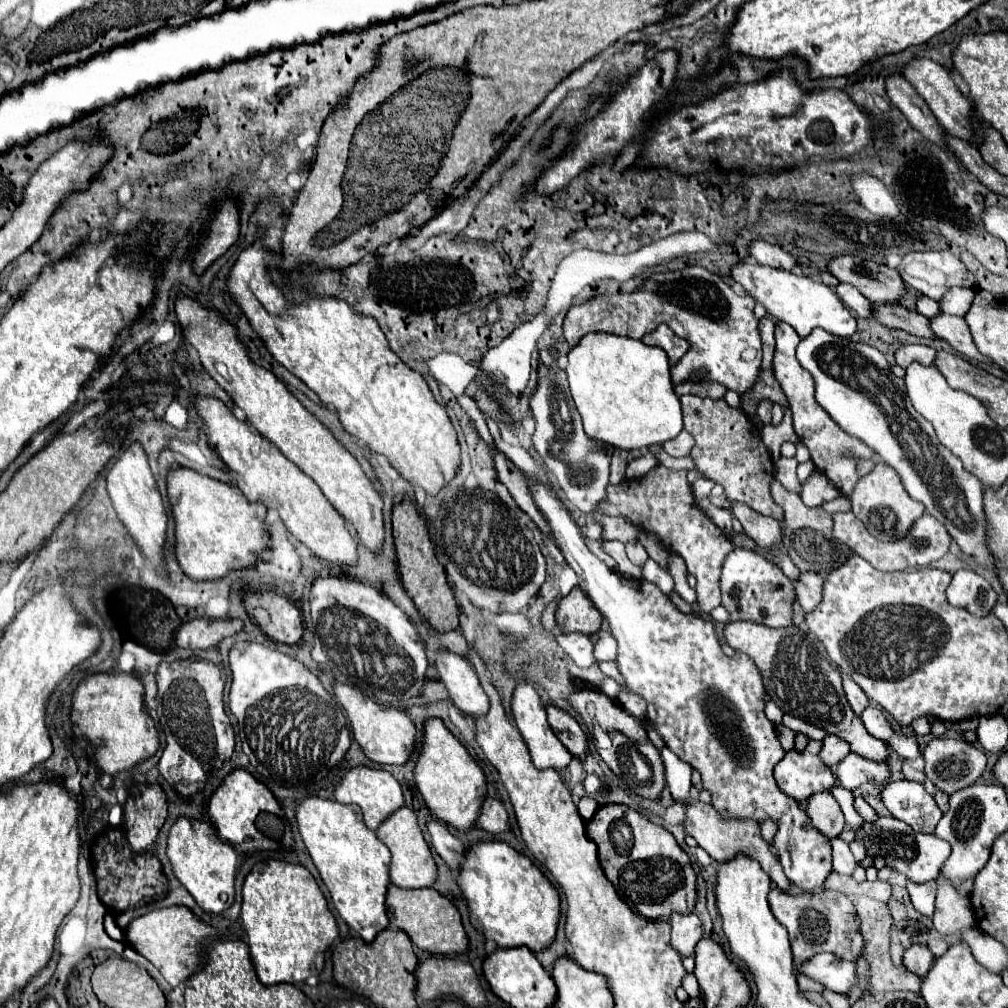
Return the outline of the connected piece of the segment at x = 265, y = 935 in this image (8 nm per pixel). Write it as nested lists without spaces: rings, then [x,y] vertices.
[[[281,860],[259,862],[245,878],[241,920],[249,936],[257,976],[263,984],[299,984],[309,976],[319,976],[325,966],[325,954],[339,934],[337,922],[311,872]]]

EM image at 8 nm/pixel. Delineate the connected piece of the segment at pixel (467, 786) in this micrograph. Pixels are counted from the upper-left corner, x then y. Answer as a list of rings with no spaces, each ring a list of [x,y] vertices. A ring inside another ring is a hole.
[[[431,718],[425,724],[425,742],[415,766],[415,782],[427,808],[437,820],[459,832],[475,826],[477,816],[481,814],[481,804],[487,798],[485,774],[467,748],[437,718]]]

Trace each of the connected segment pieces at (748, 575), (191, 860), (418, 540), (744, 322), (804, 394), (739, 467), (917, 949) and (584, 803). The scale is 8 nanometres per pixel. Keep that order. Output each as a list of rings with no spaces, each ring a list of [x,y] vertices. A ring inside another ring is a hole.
[[[735,548],[723,562],[721,574],[721,598],[723,606],[729,610],[731,620],[751,620],[765,626],[791,626],[795,624],[797,598],[793,592],[793,582],[783,574],[779,566],[769,562],[763,554],[747,548]]]
[[[179,818],[169,830],[167,856],[179,882],[189,890],[195,902],[205,910],[219,914],[227,910],[235,900],[235,872],[237,872],[237,852],[219,836],[207,822]]]
[[[401,502],[393,508],[393,538],[395,538],[403,588],[407,592],[407,596],[413,600],[413,604],[419,610],[419,614],[423,616],[423,620],[439,634],[459,630],[461,612],[459,612],[457,600],[453,596],[451,586],[447,584],[445,570],[435,556],[435,548],[433,548],[429,532],[427,532],[427,522],[417,512],[413,502]]]
[[[687,266],[687,268],[675,270],[675,272],[653,274],[645,282],[645,286],[633,294],[599,296],[591,302],[573,306],[565,316],[563,332],[565,332],[565,340],[569,342],[569,346],[575,346],[589,332],[607,332],[607,334],[627,336],[627,338],[641,338],[643,334],[655,330],[659,324],[667,324],[667,326],[671,326],[671,330],[677,336],[681,336],[689,342],[689,352],[683,356],[681,362],[677,362],[671,368],[671,378],[675,384],[685,382],[691,376],[691,372],[695,372],[699,368],[707,368],[709,374],[705,380],[719,382],[719,384],[727,386],[729,390],[735,390],[737,394],[747,394],[759,380],[761,356],[763,356],[759,320],[753,314],[753,306],[755,306],[755,300],[751,296],[743,298],[743,296],[735,294],[721,276],[717,276],[717,274],[713,276],[713,272],[709,272],[701,266]]]
[[[781,322],[775,328],[775,358],[773,358],[773,366],[775,366],[775,376],[789,400],[789,408],[793,412],[793,428],[795,434],[799,436],[799,440],[805,444],[797,444],[797,454],[795,458],[799,462],[807,462],[809,458],[813,458],[813,464],[827,476],[827,480],[839,488],[841,494],[849,496],[859,480],[857,474],[857,460],[869,460],[875,456],[875,452],[861,440],[857,440],[855,436],[849,436],[843,428],[837,426],[837,422],[817,404],[815,400],[815,384],[813,378],[809,376],[809,372],[805,372],[805,368],[799,366],[799,360],[795,356],[795,348],[799,344],[799,336],[797,332],[793,332],[793,328],[789,328],[789,324]],[[811,452],[811,454],[809,454]],[[851,454],[851,456],[849,456]]]
[[[681,396],[681,410],[685,430],[695,438],[693,462],[697,470],[721,484],[729,500],[747,504],[749,508],[755,508],[755,512],[783,522],[783,510],[771,498],[773,462],[757,426],[741,410],[731,408],[725,400]]]
[[[913,944],[905,950],[905,956],[903,956],[903,964],[909,972],[917,974],[917,976],[927,976],[931,964],[933,964],[935,956],[931,954],[931,950],[925,946],[925,944]]]
[[[585,796],[585,798],[579,802],[579,816],[581,816],[585,822],[591,820],[591,816],[595,814],[595,810],[597,810],[597,802],[595,802],[593,798]]]

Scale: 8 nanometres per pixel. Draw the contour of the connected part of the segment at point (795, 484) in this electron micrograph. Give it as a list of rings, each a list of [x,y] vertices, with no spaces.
[[[779,458],[775,462],[775,478],[791,492],[801,492],[801,482],[797,480],[797,474],[795,474],[795,468],[797,468],[797,460],[795,458]]]

